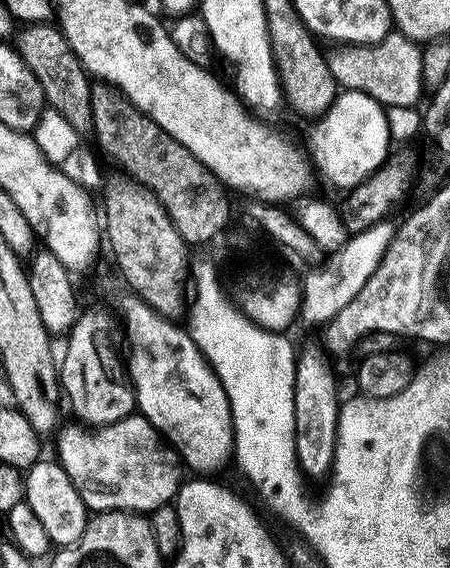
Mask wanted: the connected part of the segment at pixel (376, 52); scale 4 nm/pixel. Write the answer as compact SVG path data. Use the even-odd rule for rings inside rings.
M391 32L383 40L374 44L345 46L328 55L330 72L342 91L354 90L371 96L382 106L418 105L421 93L427 90L423 78L421 46L412 42L406 34Z

